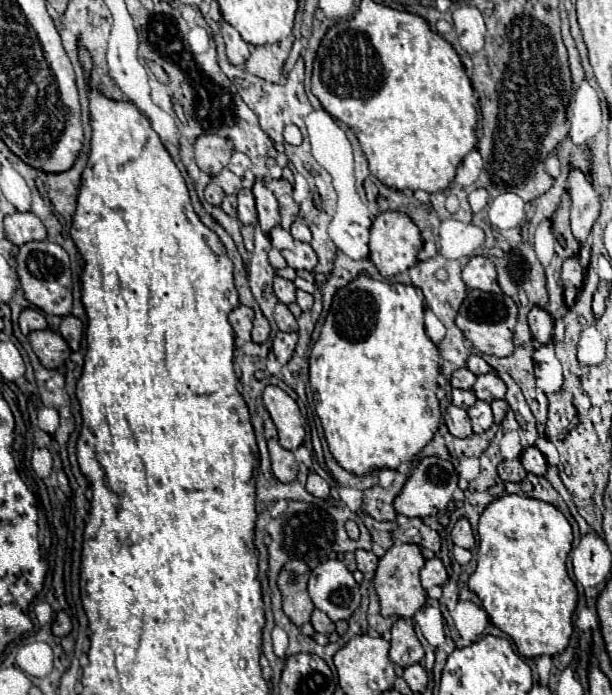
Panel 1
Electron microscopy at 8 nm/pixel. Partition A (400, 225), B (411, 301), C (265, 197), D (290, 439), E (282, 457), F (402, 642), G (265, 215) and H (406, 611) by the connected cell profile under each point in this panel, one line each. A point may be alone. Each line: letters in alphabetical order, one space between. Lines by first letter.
A
B
C G
D
E
F
H

